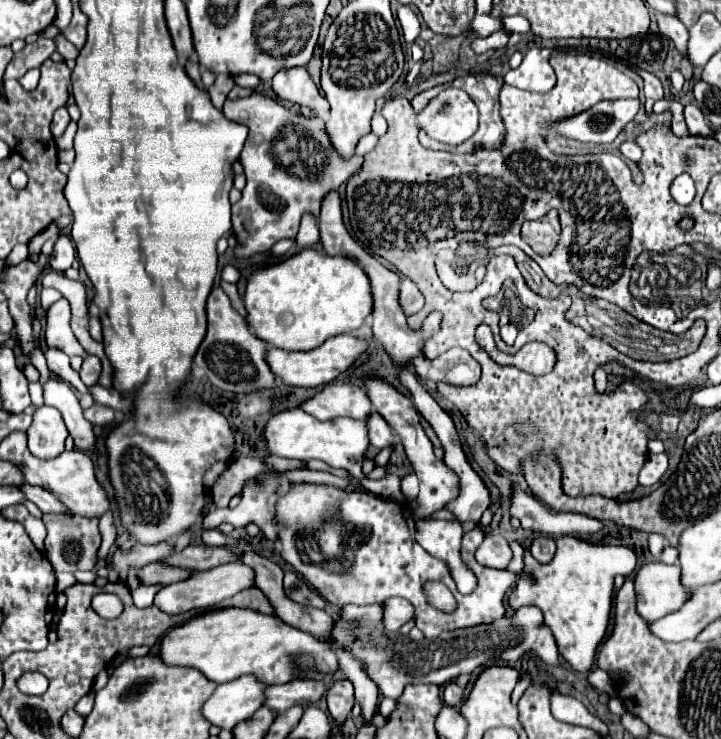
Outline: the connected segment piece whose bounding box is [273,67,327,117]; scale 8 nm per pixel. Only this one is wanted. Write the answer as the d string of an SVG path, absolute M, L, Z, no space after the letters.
M307 67L301 69L281 69L273 77L273 91L291 103L307 105L313 109L313 117L321 113L321 109L327 107L325 97L319 93L317 85L313 83L311 75L307 73Z

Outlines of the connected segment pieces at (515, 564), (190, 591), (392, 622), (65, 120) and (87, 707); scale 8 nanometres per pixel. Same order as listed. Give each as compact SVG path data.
M518 541L510 542L509 546L513 553L513 559L510 561L507 570L521 575L524 568L524 548Z
M227 563L227 565L219 565L207 571L195 571L189 579L173 583L173 585L165 585L157 595L155 595L155 605L161 611L167 613L185 613L197 607L211 607L217 605L229 597L233 597L235 593L251 587L255 583L255 573L249 565L245 563Z
M401 597L387 599L383 613L383 627L389 633L399 633L399 629L413 617L413 605Z
M61 107L61 109L55 111L53 123L51 123L51 133L53 133L55 139L63 135L63 131L65 131L67 125L69 125L69 121L71 121L71 117L69 117L69 113L67 113L67 107Z
M91 691L78 701L74 707L75 711L86 717L92 711L94 706L95 693Z

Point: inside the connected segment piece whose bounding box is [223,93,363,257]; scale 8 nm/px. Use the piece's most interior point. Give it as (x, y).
(287, 175)

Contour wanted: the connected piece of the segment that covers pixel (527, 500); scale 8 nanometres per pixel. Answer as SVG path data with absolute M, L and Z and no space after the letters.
M513 483L511 515L521 521L521 527L539 535L559 537L585 533L585 515L581 513L553 513L535 497L527 495L517 483Z

